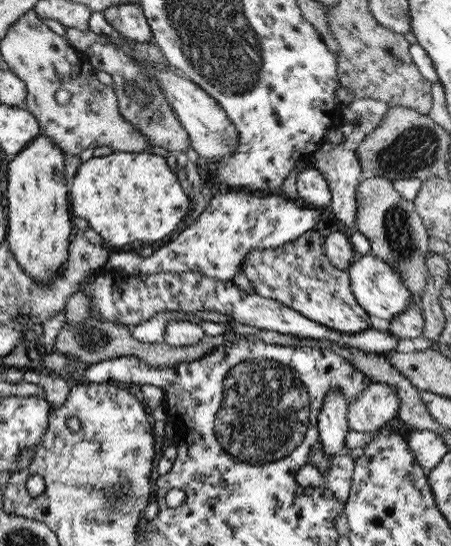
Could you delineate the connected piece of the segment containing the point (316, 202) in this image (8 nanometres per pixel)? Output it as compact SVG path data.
M307 165L295 179L298 201L313 209L328 206L331 196L327 184L319 171Z

